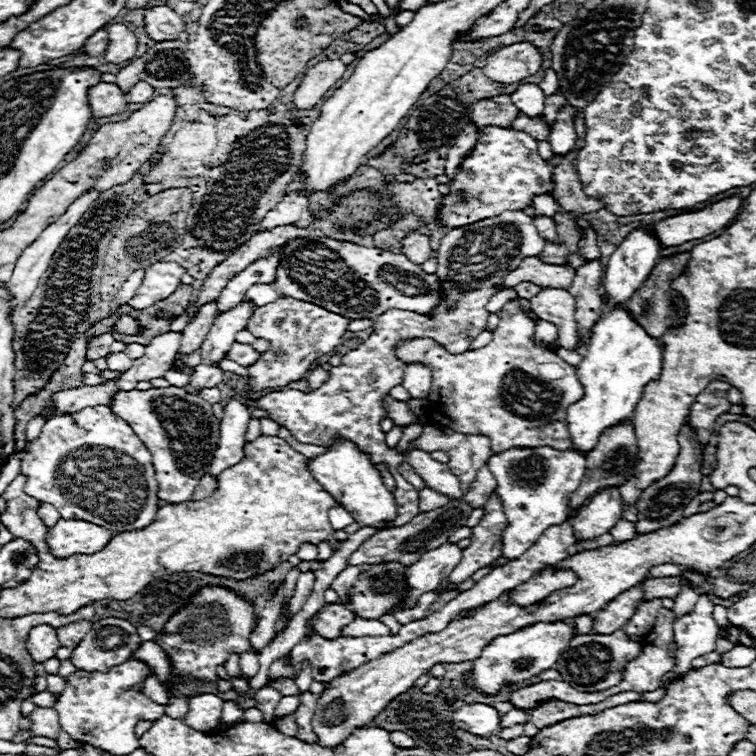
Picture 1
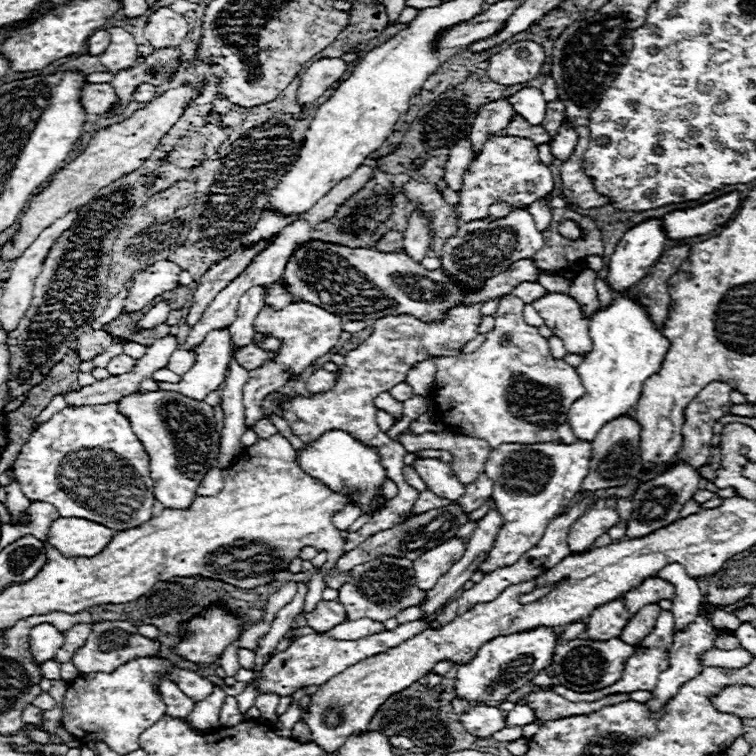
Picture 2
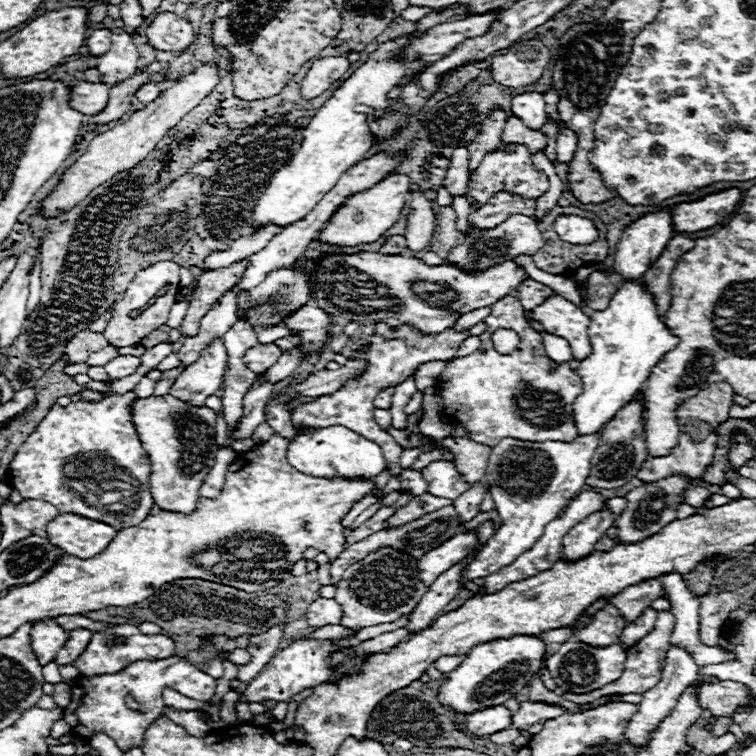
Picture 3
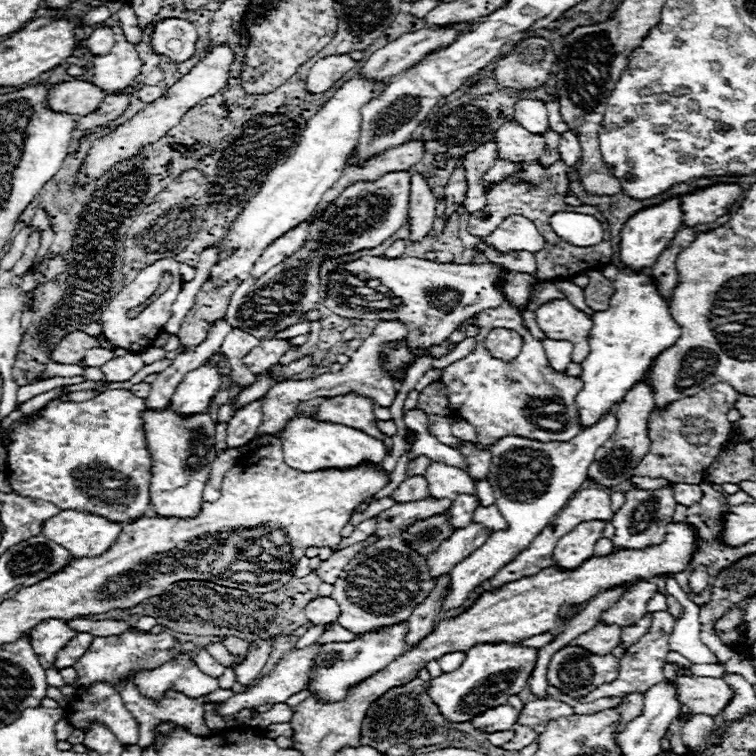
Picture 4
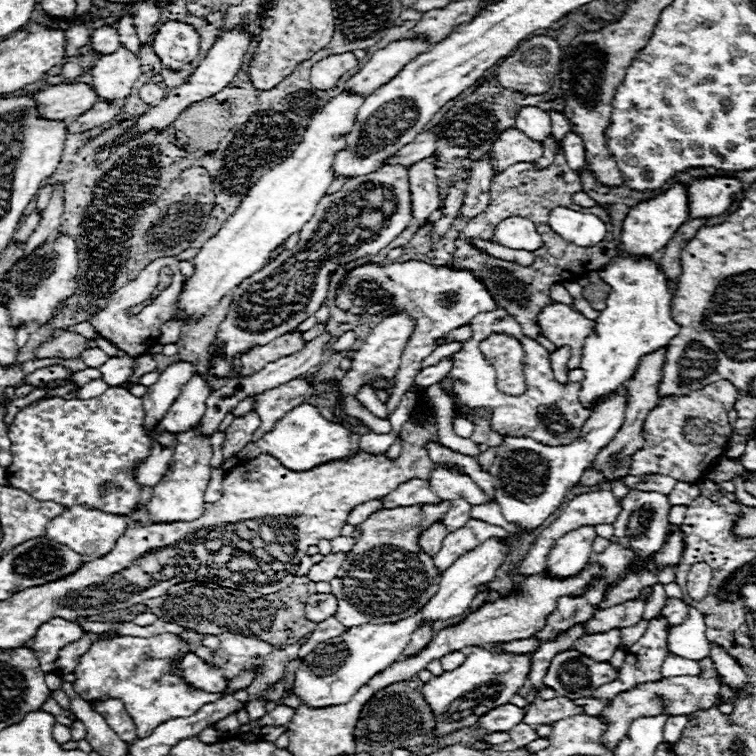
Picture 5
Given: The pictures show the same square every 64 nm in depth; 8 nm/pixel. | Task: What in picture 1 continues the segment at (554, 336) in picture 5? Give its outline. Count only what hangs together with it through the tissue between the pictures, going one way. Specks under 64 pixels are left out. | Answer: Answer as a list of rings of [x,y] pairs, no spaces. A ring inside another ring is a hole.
[[[542,288],[542,292],[530,298],[530,308],[544,320],[558,326],[558,338],[564,348],[574,350],[578,344],[578,330],[574,320],[576,300],[568,290]]]

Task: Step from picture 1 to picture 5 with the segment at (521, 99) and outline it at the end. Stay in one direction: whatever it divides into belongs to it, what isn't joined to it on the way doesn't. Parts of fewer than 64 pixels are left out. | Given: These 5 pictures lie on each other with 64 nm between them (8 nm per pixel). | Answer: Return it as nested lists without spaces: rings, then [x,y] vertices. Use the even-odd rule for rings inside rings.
[[[524,106],[518,110],[518,118],[516,118],[516,128],[526,132],[526,136],[544,142],[544,138],[548,138],[552,134],[552,122],[550,116],[536,106]]]

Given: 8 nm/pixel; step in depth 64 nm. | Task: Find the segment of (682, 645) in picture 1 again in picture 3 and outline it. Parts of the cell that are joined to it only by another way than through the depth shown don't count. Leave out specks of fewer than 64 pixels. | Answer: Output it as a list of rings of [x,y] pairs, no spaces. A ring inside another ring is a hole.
[[[670,646],[668,656],[666,656],[666,666],[662,670],[660,682],[652,690],[644,692],[644,698],[640,702],[640,712],[628,724],[626,736],[632,740],[632,744],[640,746],[640,744],[646,744],[650,740],[650,732],[656,728],[656,724],[660,724],[670,714],[670,710],[676,706],[676,702],[678,702],[680,694],[684,692],[684,688],[698,678],[698,670],[700,668],[698,668],[698,664],[694,662],[694,658],[690,656],[688,650],[678,648],[678,646]]]

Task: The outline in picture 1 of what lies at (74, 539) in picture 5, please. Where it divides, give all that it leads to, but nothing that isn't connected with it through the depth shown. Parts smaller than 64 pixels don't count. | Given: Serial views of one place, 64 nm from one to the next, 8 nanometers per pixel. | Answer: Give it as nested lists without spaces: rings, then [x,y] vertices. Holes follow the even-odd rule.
[[[60,518],[48,532],[46,544],[50,552],[58,558],[68,558],[72,554],[94,554],[100,552],[114,533],[102,526],[84,520],[64,520]]]

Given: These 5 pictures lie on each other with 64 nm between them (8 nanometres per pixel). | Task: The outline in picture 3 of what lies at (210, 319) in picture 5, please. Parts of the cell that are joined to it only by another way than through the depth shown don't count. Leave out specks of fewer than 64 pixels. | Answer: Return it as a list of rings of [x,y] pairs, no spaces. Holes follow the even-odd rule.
[[[242,258],[226,268],[216,268],[208,270],[198,278],[198,288],[194,294],[194,300],[188,306],[188,314],[180,326],[180,332],[184,336],[194,336],[198,334],[198,326],[202,316],[210,310],[210,306],[224,294],[228,292],[242,276],[242,272],[248,266],[248,258]]]

